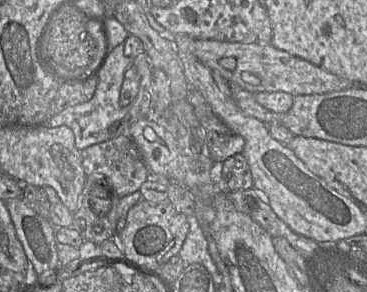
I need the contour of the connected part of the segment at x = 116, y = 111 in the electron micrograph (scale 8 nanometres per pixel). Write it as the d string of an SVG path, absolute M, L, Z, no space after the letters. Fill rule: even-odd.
M124 43L117 45L111 50L105 64L97 73L98 85L91 100L64 109L52 116L44 125L50 128L69 127L74 133L75 145L79 151L108 140L110 127L126 115L126 109L120 106L120 90L125 71L132 64L133 60L124 54Z

